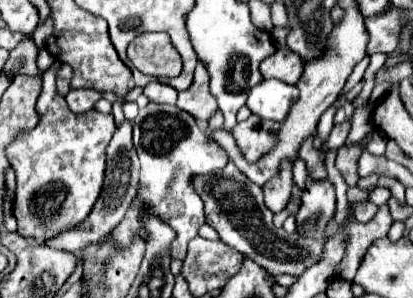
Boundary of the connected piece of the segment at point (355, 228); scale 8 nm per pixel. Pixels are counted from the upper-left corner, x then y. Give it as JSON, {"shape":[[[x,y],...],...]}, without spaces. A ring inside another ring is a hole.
{"shape":[[[388,204],[380,206],[378,214],[376,214],[376,220],[370,220],[368,224],[360,224],[360,222],[352,222],[348,224],[346,228],[346,236],[348,236],[348,242],[346,242],[346,256],[344,260],[338,264],[338,276],[352,282],[354,280],[354,274],[364,258],[364,252],[368,250],[368,246],[386,236],[388,230],[390,230],[390,224],[392,224],[392,216],[390,216],[390,210],[388,210]]]}

